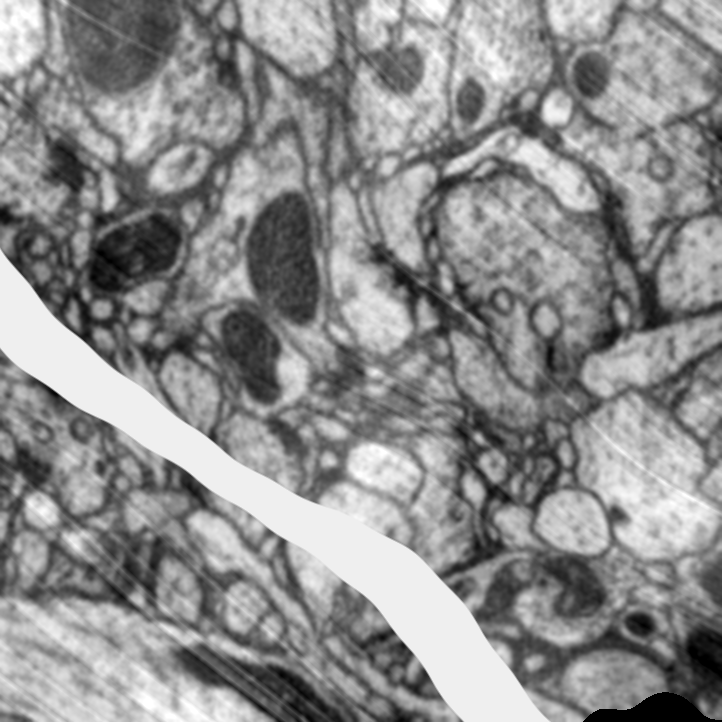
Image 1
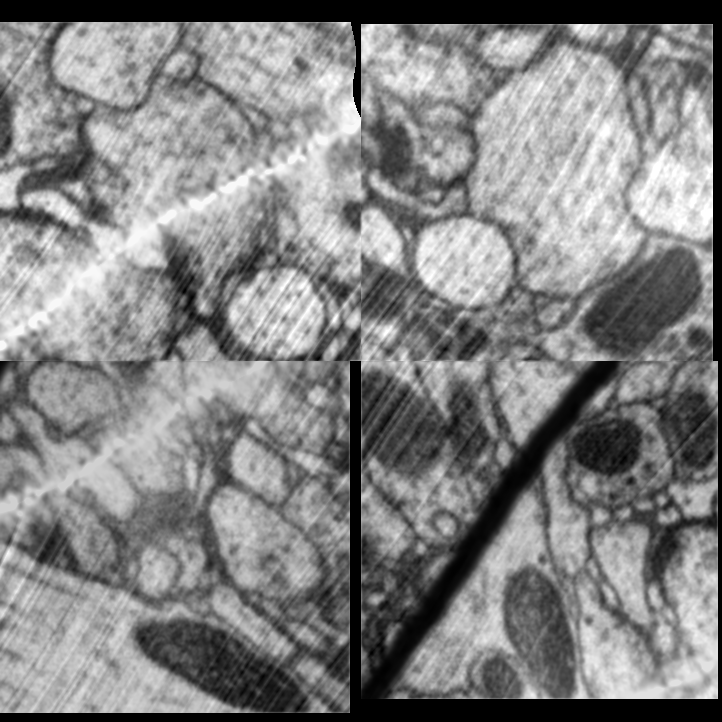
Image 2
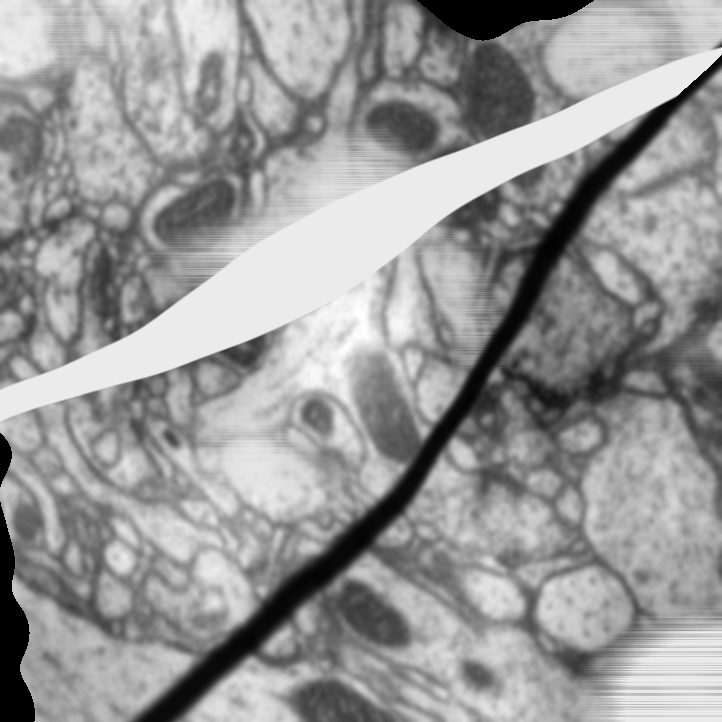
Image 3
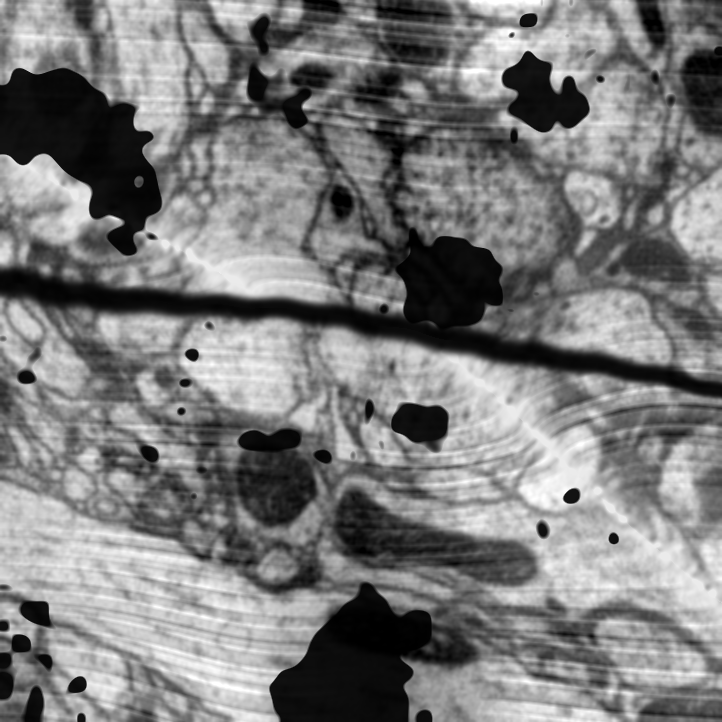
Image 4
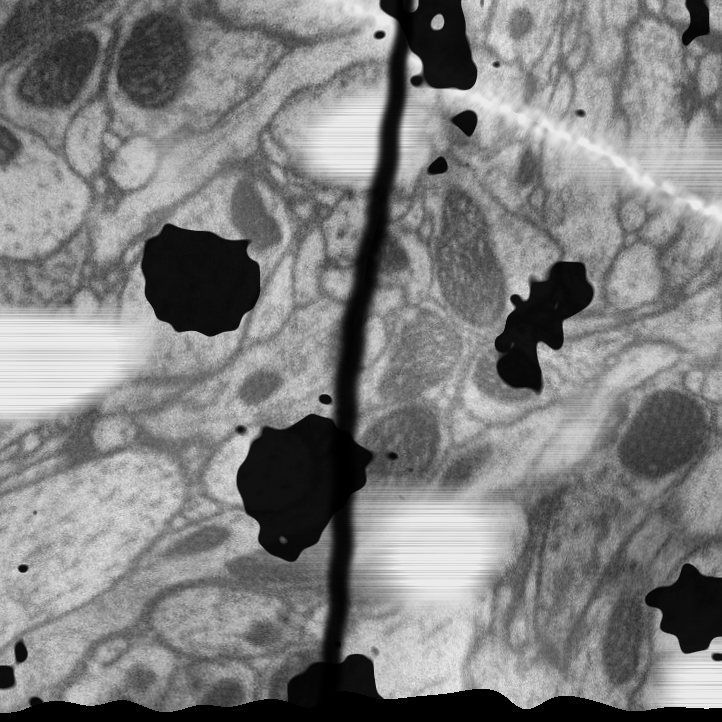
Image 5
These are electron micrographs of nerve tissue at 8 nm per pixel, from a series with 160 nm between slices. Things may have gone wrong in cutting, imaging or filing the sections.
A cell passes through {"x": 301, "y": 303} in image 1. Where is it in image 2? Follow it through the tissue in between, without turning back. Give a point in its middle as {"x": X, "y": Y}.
{"x": 509, "y": 598}

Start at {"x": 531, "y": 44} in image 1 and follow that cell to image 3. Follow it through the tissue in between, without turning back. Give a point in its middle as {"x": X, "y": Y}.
{"x": 510, "y": 106}

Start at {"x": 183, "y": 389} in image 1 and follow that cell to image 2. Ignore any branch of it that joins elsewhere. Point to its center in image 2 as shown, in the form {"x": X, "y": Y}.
{"x": 69, "y": 395}

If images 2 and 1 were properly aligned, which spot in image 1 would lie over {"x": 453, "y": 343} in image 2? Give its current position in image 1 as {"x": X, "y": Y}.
{"x": 564, "y": 591}

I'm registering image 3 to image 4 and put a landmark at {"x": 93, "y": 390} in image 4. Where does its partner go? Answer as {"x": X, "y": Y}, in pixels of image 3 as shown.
{"x": 136, "y": 473}

